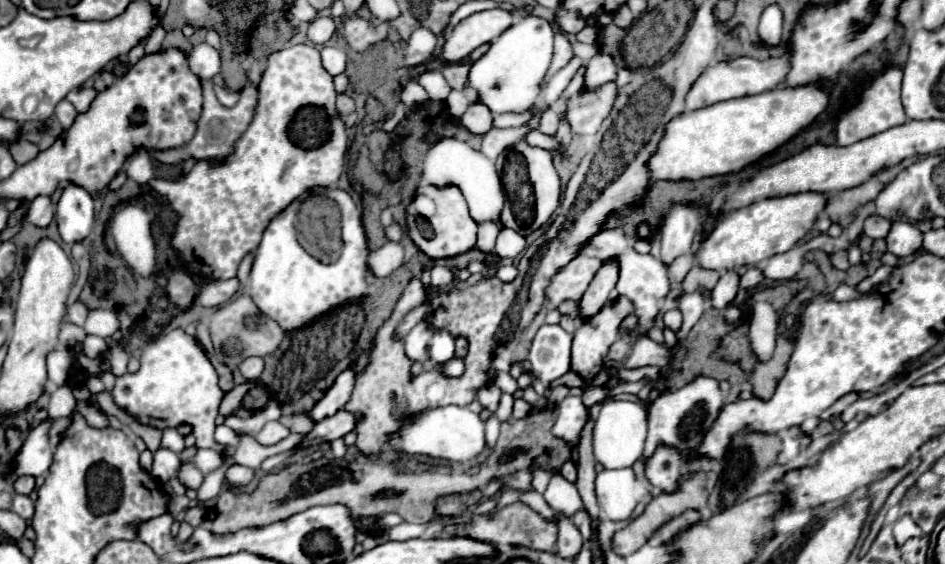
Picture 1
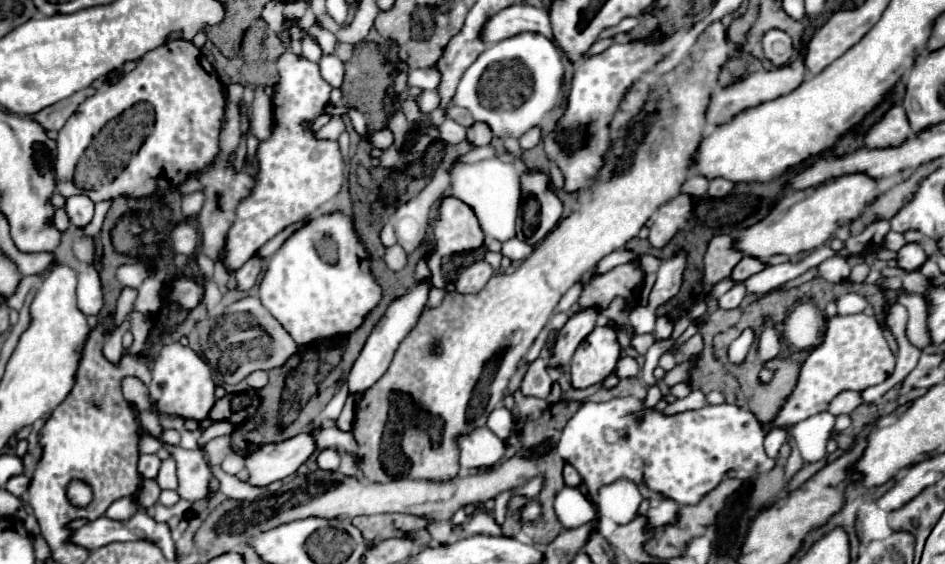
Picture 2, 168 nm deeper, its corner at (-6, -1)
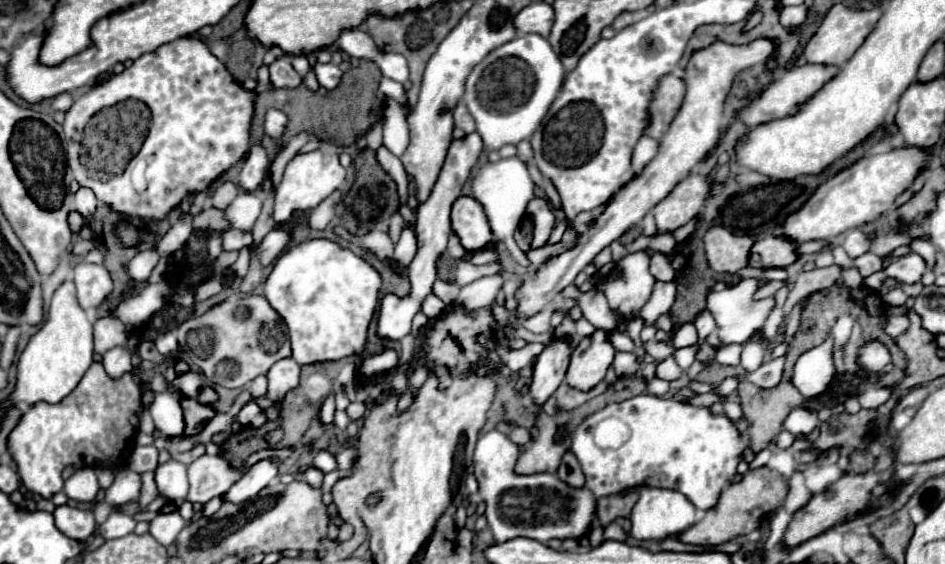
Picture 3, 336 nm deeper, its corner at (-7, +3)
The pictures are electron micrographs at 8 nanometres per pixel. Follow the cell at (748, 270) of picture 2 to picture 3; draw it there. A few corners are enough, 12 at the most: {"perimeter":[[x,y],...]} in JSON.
{"perimeter":[[769,235],[751,247],[751,267],[787,267],[797,243]]}

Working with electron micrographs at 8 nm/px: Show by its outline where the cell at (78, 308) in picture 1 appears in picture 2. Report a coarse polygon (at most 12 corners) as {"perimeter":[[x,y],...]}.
{"perimeter":[[94,267],[78,275],[78,309],[98,315],[102,307],[100,277]]}

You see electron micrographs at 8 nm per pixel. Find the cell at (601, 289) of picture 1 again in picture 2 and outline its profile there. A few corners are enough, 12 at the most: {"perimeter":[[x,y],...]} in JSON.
{"perimeter":[[598,307],[574,313],[558,331],[552,367],[568,365],[594,329]]}

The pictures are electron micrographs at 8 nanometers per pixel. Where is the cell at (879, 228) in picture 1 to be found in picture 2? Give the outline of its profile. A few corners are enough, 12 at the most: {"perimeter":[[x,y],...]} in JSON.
{"perimeter":[[890,231],[884,247],[898,251],[906,243],[902,233]]}

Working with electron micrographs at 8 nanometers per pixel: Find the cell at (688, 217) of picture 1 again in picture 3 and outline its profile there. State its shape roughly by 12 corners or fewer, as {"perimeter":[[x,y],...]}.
{"perimeter":[[657,281],[651,299],[639,313],[653,325],[675,301],[673,281]]}

